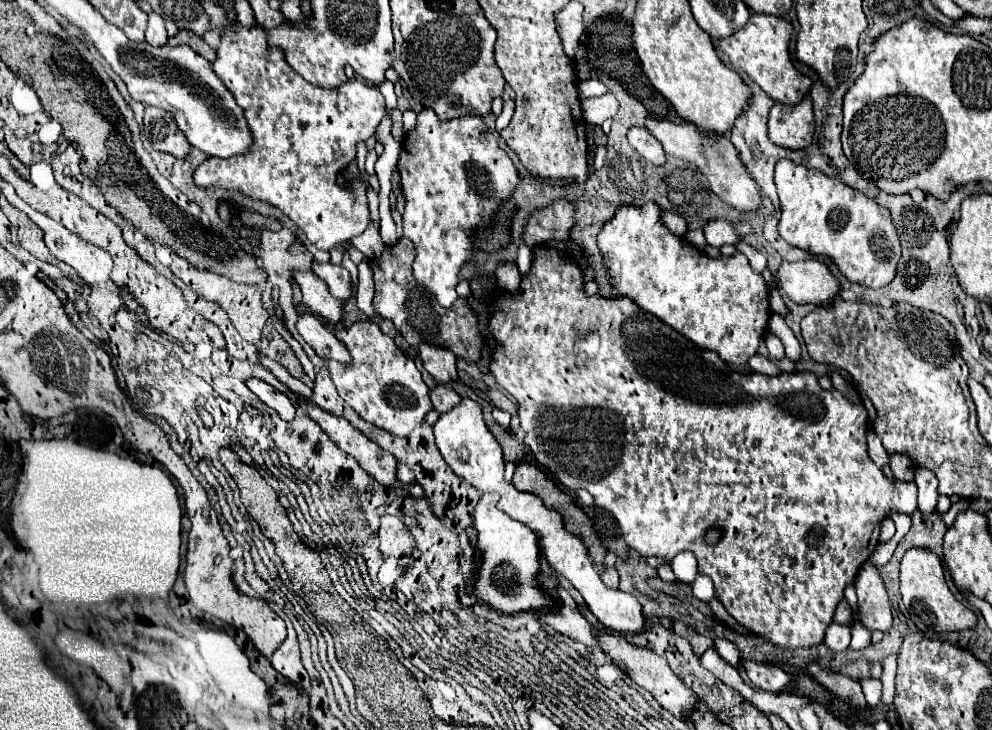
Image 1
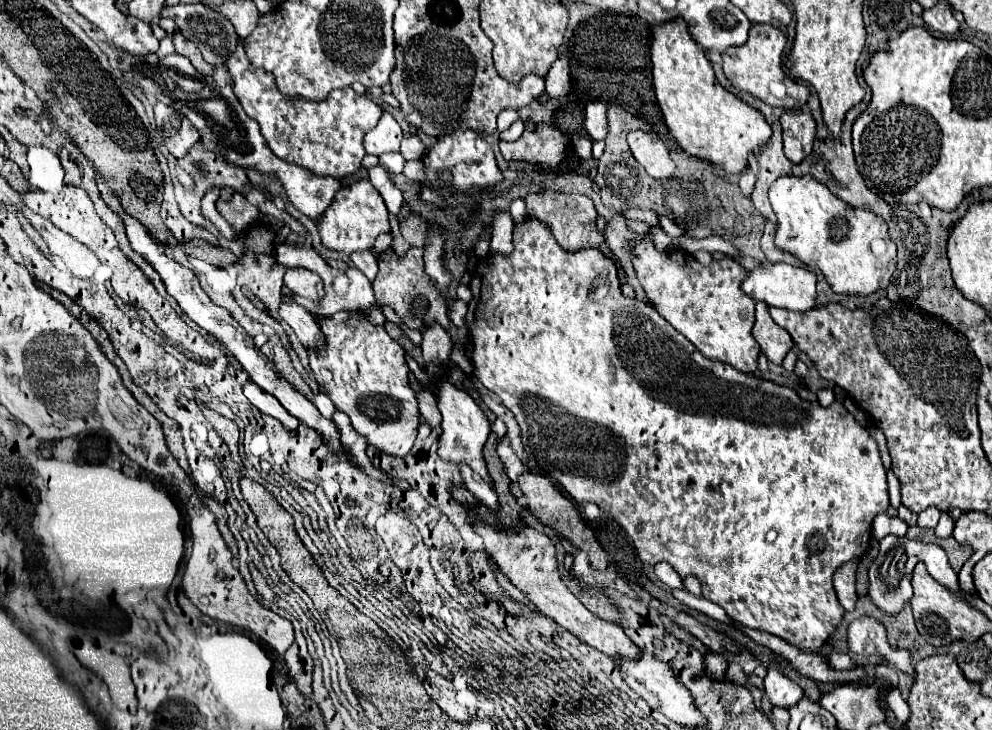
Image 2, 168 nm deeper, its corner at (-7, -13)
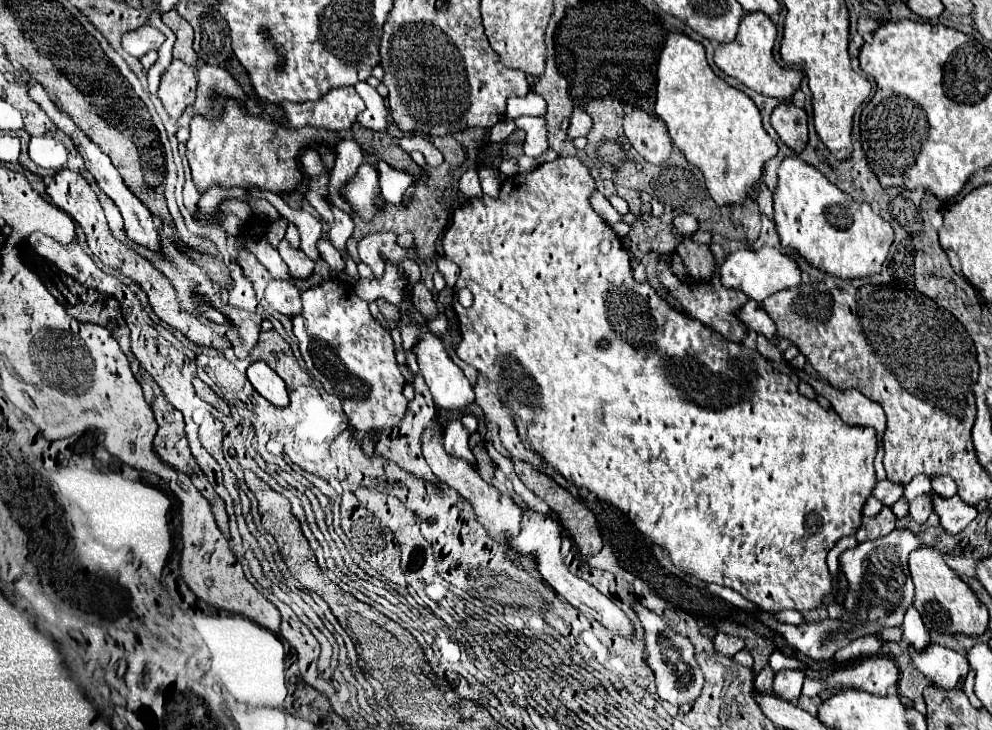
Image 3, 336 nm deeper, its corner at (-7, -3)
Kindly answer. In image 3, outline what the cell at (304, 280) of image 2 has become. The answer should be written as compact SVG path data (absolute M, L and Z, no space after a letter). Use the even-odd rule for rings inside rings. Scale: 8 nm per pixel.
M285 239L279 243L277 251L279 251L281 259L287 263L287 267L295 279L309 279L313 275L315 263L303 251L293 249Z

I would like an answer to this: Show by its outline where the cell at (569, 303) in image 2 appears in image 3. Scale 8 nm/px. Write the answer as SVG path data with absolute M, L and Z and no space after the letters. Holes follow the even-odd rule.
M559 157L539 165L527 175L511 175L501 185L499 199L485 195L483 201L471 201L469 205L455 209L453 223L443 235L443 251L459 265L461 287L467 287L473 293L471 309L465 309L453 299L461 331L461 343L457 347L459 359L497 381L499 395L515 419L519 437L533 453L541 455L575 487L585 487L595 493L599 501L621 509L645 537L669 553L677 569L705 583L729 587L755 603L761 611L813 611L821 607L833 587L825 557L841 537L859 531L863 505L877 485L873 467L877 451L875 429L847 425L833 409L823 409L817 401L799 395L797 383L787 375L765 371L759 351L725 341L703 323L669 307L649 283L637 283L631 275L631 259L619 237L589 203L593 191L595 181L587 165L577 157Z

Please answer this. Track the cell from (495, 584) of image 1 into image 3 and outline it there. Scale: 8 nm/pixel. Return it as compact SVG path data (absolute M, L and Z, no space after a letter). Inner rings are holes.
M451 421L449 427L445 429L443 439L447 453L451 453L453 457L463 457L473 469L477 469L477 461L469 449L469 433L461 421Z

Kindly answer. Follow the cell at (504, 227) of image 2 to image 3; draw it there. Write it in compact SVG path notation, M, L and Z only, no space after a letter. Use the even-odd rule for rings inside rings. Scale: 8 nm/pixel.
M479 167L479 177L481 177L481 187L483 193L497 199L499 197L499 181L497 181L497 169L487 169L487 167Z

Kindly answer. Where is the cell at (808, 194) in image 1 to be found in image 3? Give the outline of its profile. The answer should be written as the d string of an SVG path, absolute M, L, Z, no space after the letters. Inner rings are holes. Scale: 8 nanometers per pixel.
M787 157L777 171L775 227L781 245L795 247L815 269L841 279L869 277L881 271L889 247L895 239L893 227L873 213L869 203L857 203L841 189L835 189L827 177L799 157Z

